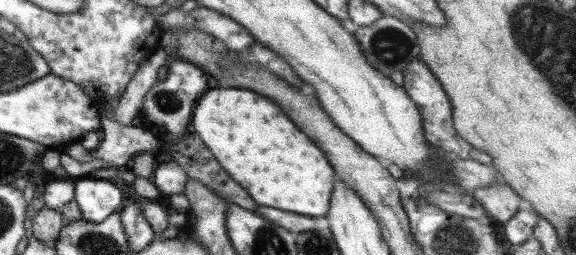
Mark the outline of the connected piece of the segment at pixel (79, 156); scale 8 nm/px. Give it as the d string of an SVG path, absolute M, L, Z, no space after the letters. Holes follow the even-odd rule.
M98 107L100 116L101 140L93 151L72 143L61 152L77 162L99 159L105 166L128 166L135 154L156 153L160 143L147 128L123 126L104 116L104 107ZM103 111L103 112L102 112Z

